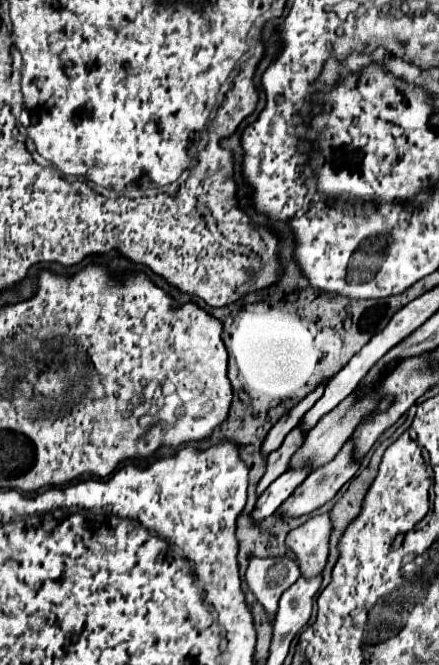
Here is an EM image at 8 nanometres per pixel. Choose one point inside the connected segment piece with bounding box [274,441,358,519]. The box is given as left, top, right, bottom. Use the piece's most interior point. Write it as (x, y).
(320, 486)

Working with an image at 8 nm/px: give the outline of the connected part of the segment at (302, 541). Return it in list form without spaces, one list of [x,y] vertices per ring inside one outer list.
[[[324,513],[308,519],[304,525],[288,533],[286,547],[294,551],[302,577],[312,579],[322,573],[328,557],[330,529],[330,517],[328,513]]]

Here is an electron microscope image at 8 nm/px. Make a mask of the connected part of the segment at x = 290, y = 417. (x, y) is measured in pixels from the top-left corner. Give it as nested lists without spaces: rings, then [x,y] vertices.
[[[320,385],[320,389],[316,389],[316,393],[310,393],[304,401],[300,401],[300,405],[296,405],[296,409],[292,409],[292,413],[288,413],[286,417],[282,417],[282,419],[268,431],[266,439],[262,441],[262,449],[260,449],[264,457],[268,457],[272,451],[278,449],[278,445],[282,445],[284,437],[300,423],[300,419],[304,417],[304,413],[322,397],[322,393],[324,393],[324,389],[322,389],[322,385]]]

